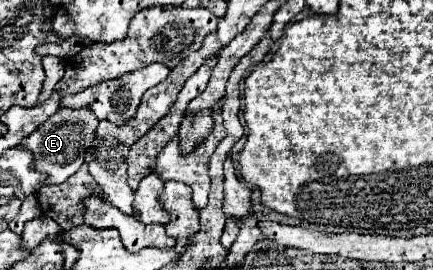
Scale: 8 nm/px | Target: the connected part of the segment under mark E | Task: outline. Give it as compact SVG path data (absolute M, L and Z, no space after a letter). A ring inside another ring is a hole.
M59 108L49 120L45 120L39 128L35 128L31 136L25 136L21 146L33 152L35 168L39 172L49 174L47 184L61 184L63 180L73 176L85 162L85 154L87 148L91 146L91 138L95 138L97 124L99 120L95 114L91 114L89 108L79 108L79 110Z

